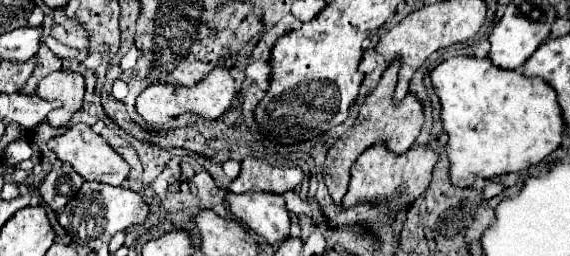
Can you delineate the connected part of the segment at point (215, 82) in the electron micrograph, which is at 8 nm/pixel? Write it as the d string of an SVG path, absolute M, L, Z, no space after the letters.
M223 56L217 62L217 66L201 82L197 82L197 84L189 86L189 88L173 86L173 84L163 84L163 82L147 86L137 96L135 108L145 118L147 124L157 124L157 126L163 124L163 122L167 122L173 116L179 116L179 114L187 112L187 110L201 114L203 118L219 118L223 112L229 110L229 106L231 106L231 102L235 100L237 94L239 92L235 88L235 78L231 76L231 66L227 66L227 58Z

